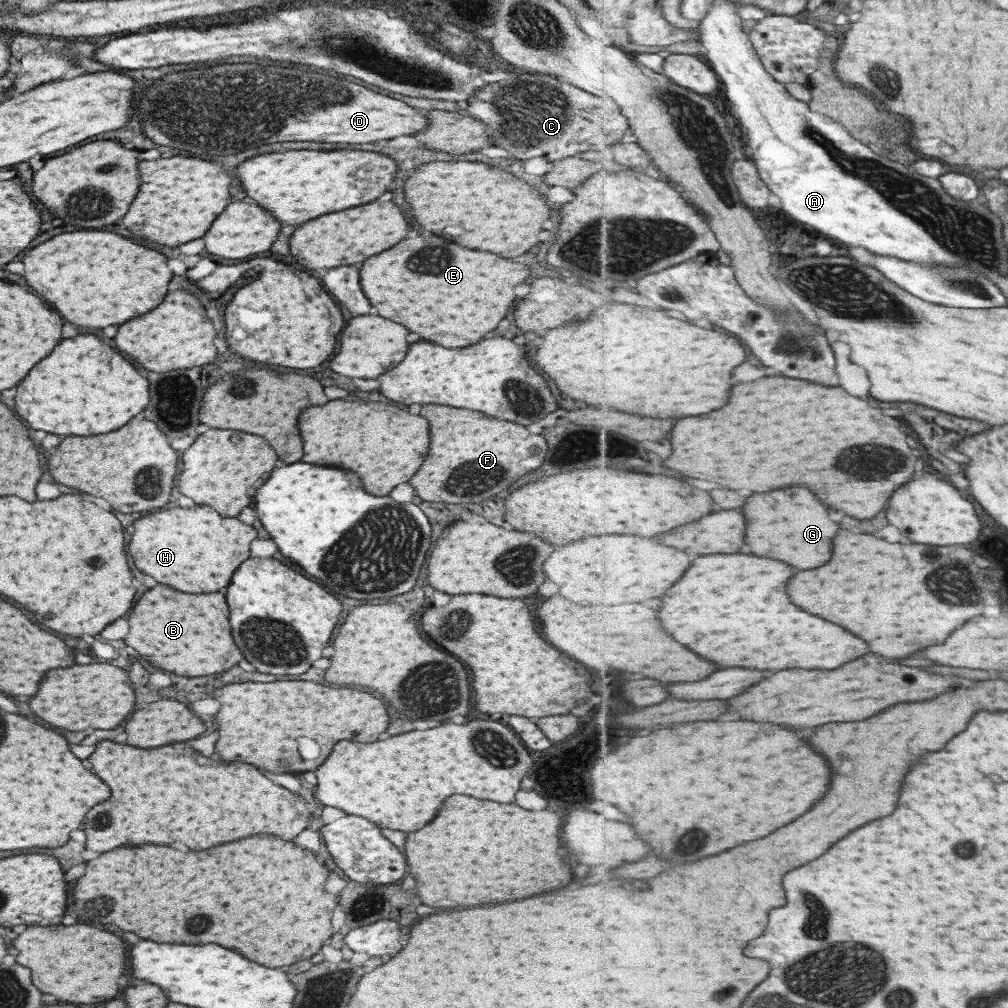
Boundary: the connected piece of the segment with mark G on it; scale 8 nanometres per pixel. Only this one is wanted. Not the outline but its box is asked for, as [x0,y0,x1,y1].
[745,488,841,570]

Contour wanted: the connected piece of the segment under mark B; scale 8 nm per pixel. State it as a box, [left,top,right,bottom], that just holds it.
[125,584,243,678]

